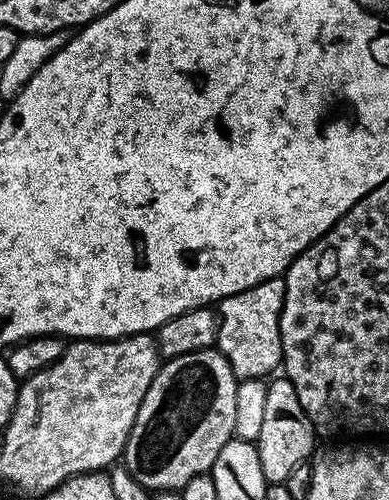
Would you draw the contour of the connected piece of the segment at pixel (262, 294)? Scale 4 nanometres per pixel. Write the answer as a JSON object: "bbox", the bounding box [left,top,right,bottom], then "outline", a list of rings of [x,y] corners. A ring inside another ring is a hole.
{"bbox":[218,280,285,381],"outline":[[[266,280],[244,292],[218,301],[219,353],[229,362],[236,381],[262,380],[270,377],[271,371],[278,369],[283,362],[281,350],[281,330],[279,315],[283,309],[285,286],[283,280]]]}

